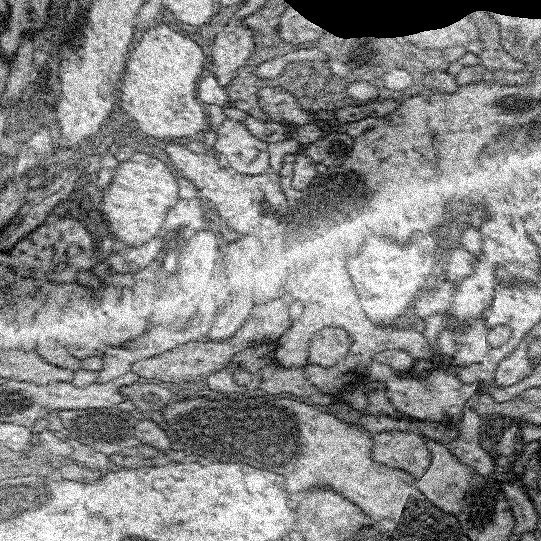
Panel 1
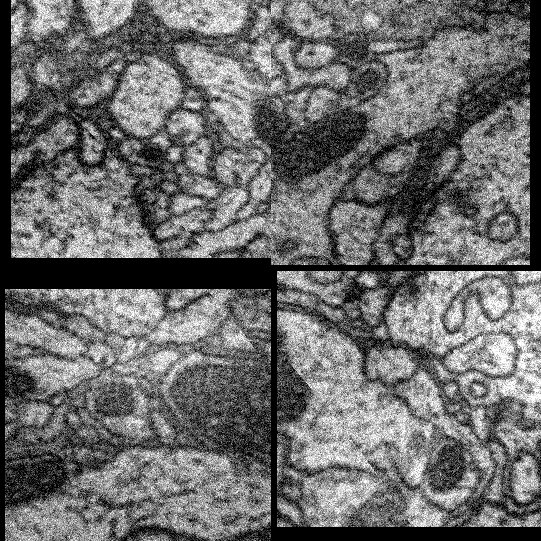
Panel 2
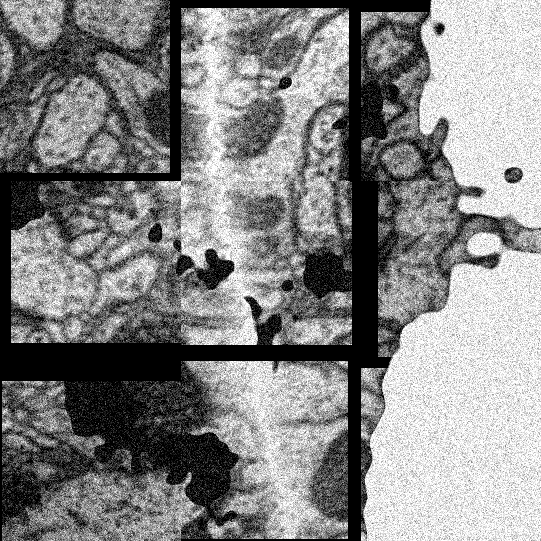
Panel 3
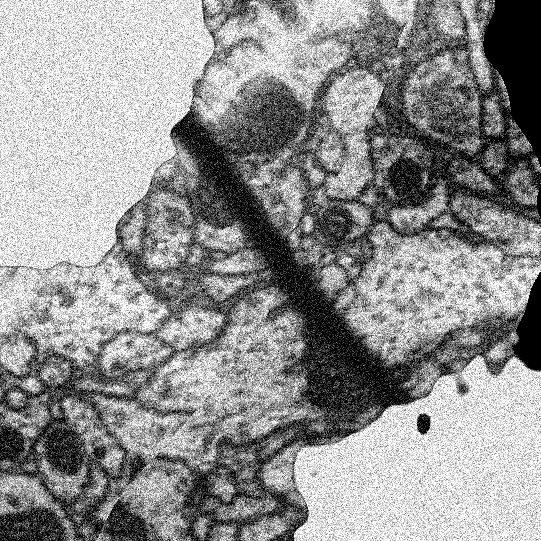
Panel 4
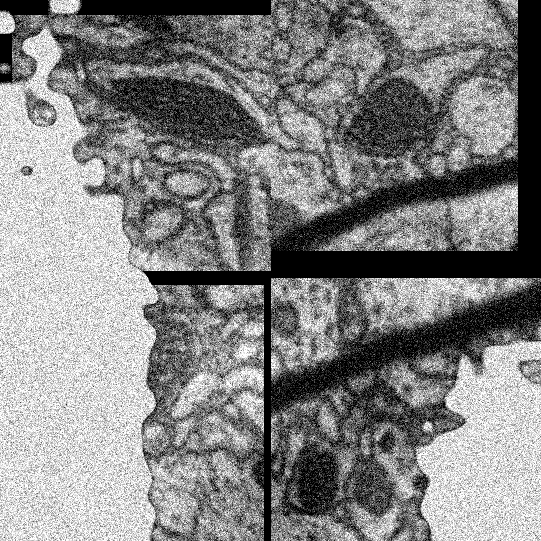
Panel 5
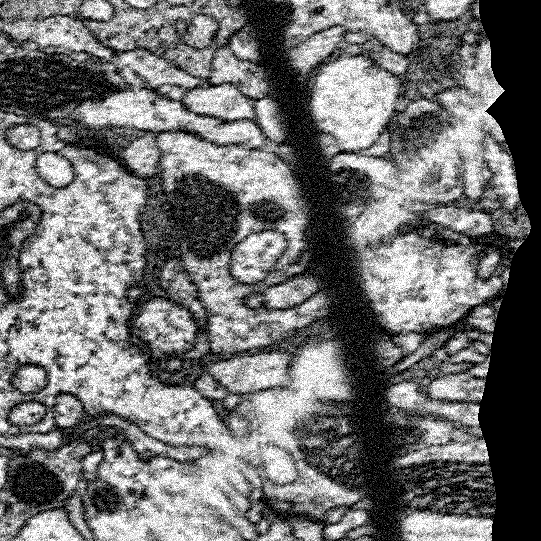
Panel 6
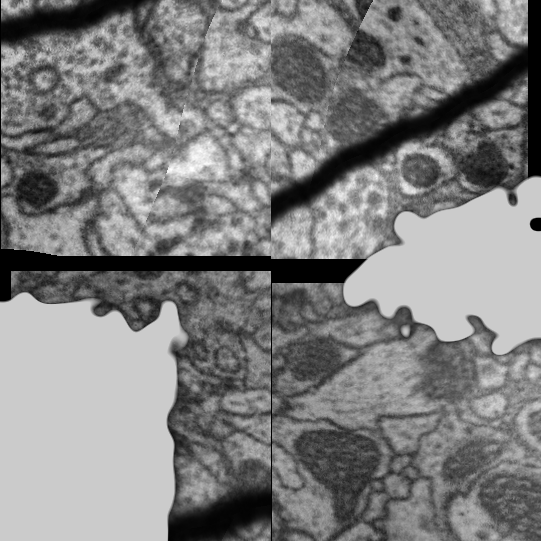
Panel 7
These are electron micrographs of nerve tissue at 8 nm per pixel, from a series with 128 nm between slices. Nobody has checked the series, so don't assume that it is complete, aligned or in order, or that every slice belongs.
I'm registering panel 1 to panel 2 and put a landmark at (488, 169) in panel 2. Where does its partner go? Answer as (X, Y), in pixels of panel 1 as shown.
(505, 228)

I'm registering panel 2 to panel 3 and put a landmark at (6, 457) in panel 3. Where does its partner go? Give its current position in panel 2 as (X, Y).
(48, 434)

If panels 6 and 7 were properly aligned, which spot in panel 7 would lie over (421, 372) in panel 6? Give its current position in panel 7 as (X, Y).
(512, 390)

